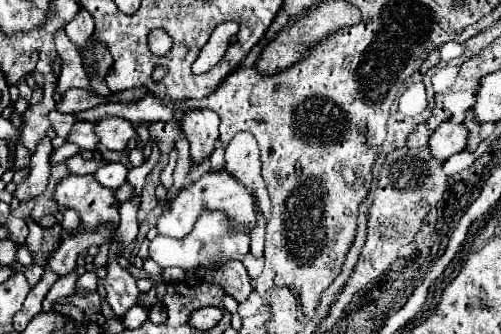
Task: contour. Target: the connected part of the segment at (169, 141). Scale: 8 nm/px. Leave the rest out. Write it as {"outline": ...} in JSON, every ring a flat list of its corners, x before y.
{"outline":[[171,120,171,122,155,122,155,124,149,126,149,132,151,132,151,138,159,144,161,154,169,154,175,148,175,140,185,136,177,120]]}

